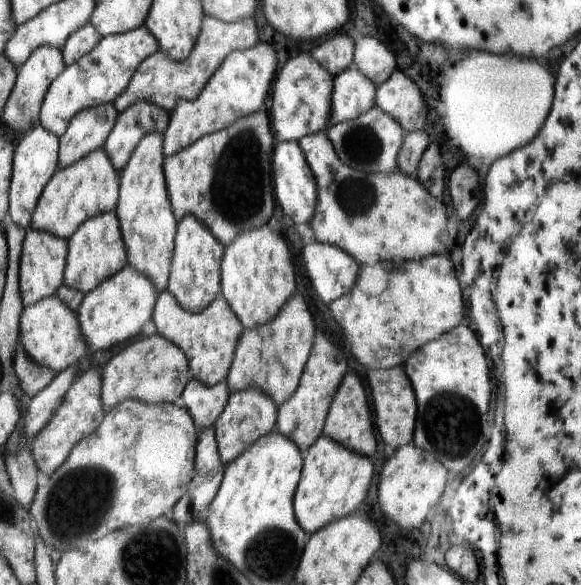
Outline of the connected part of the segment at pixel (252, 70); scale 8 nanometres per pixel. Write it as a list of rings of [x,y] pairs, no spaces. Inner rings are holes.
[[[260,41],[253,48],[231,51],[212,74],[198,97],[189,103],[178,100],[177,107],[170,112],[168,127],[163,133],[165,157],[186,149],[202,136],[231,126],[238,118],[262,110],[268,89],[278,72],[276,65],[276,53],[270,45]]]

